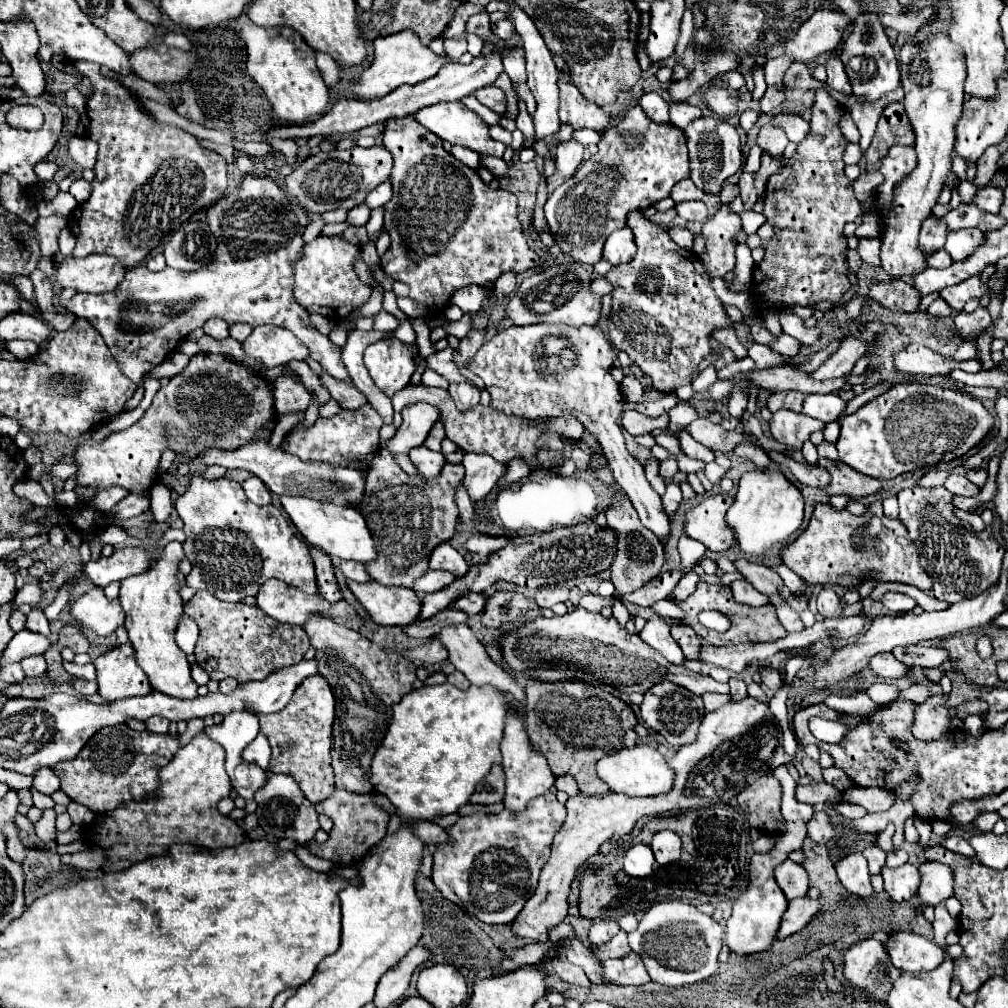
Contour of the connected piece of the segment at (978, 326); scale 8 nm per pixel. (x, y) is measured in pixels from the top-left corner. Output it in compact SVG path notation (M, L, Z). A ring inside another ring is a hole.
M977 309L975 313L957 313L955 315L955 329L959 331L959 337L963 339L963 341L969 341L969 339L975 339L987 325L989 325L989 321L991 321L991 315L989 315L989 311L987 309Z

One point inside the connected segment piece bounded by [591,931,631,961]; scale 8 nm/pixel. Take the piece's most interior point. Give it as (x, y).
(618, 947)

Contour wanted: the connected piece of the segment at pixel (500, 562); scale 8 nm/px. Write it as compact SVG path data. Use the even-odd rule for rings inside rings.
M585 521L571 527L557 527L553 531L535 533L529 537L515 537L503 549L491 553L487 561L469 567L469 571L461 579L455 579L455 583L451 583L443 591L427 593L423 599L419 619L437 615L439 611L447 609L453 601L457 601L467 593L485 593L497 581L515 583L525 589L537 589L543 585L545 587L563 585L573 577L603 573L611 567L615 559L615 547L617 547L615 541L617 541L615 533L607 527L599 527L595 521Z

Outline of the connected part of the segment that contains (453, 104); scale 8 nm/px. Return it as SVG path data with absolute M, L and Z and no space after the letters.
M449 101L449 103L437 103L435 107L425 107L423 111L415 113L415 119L427 127L429 131L433 131L437 137L441 137L443 141L449 141L451 145L461 145L467 147L475 153L481 155L493 155L493 157L503 157L505 145L495 141L489 135L489 125L473 111L469 111L461 101Z

